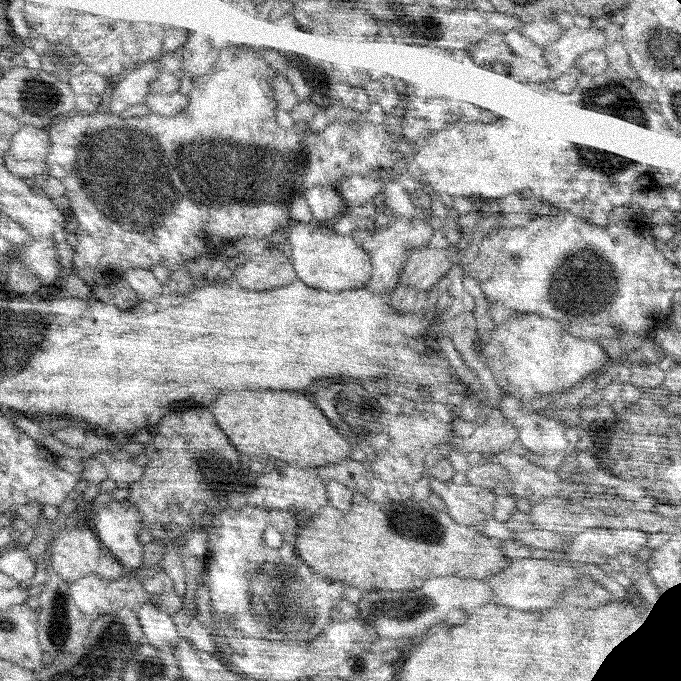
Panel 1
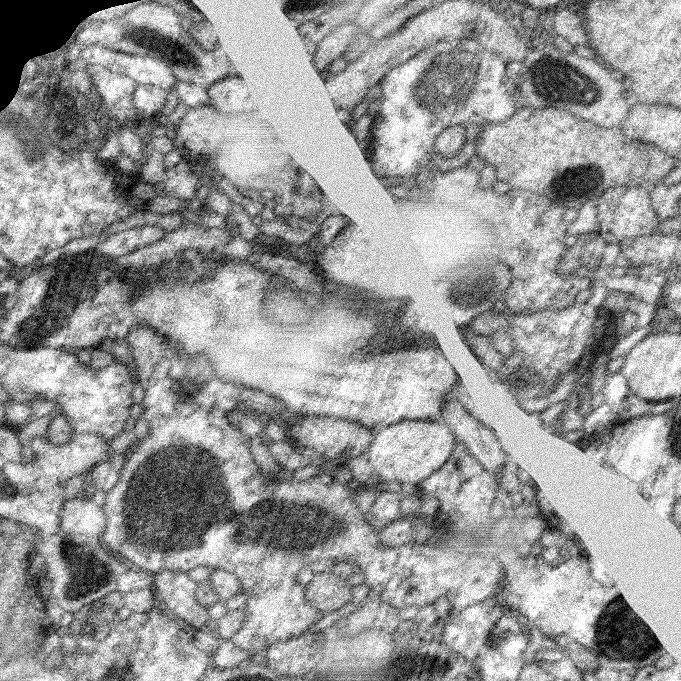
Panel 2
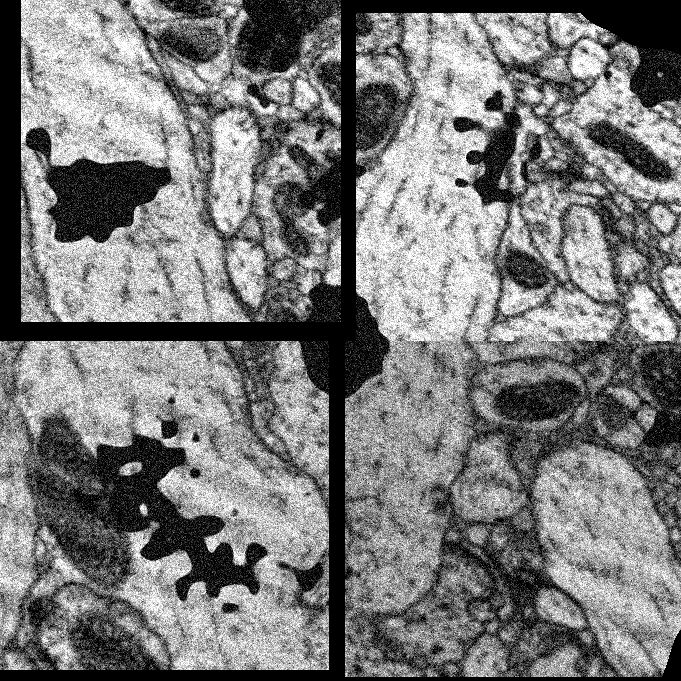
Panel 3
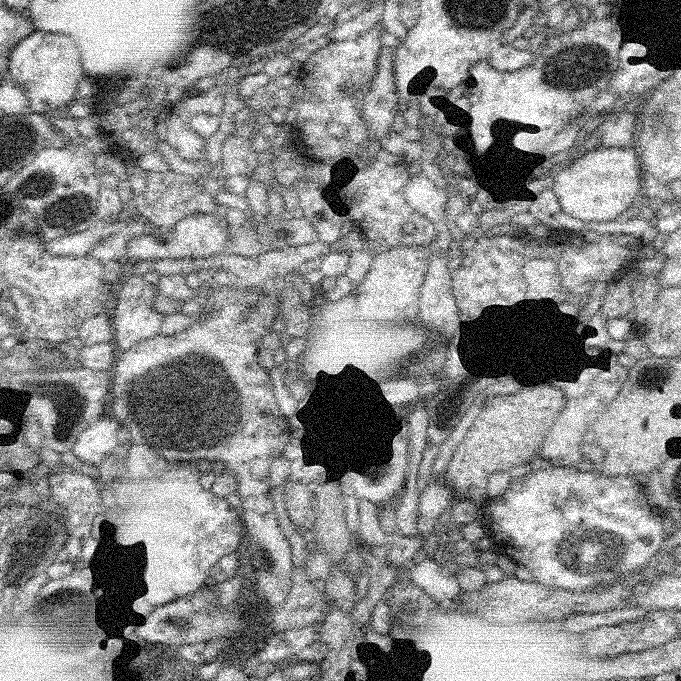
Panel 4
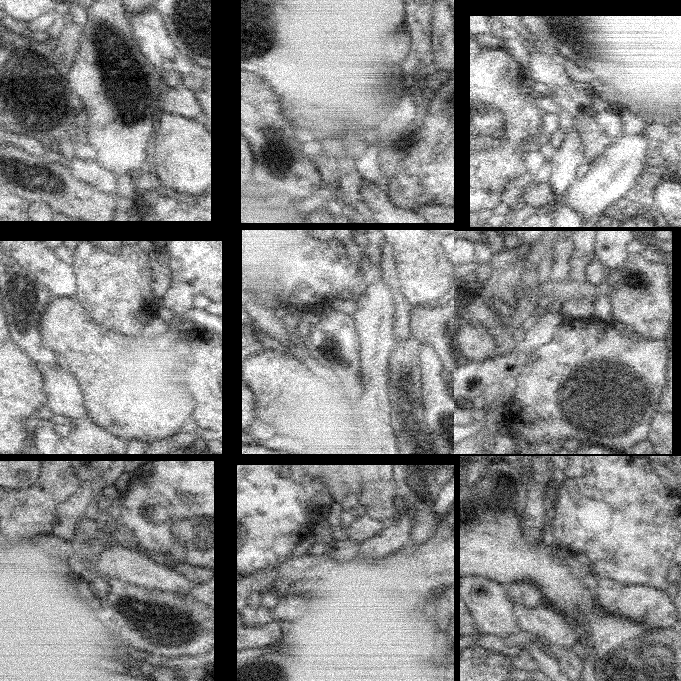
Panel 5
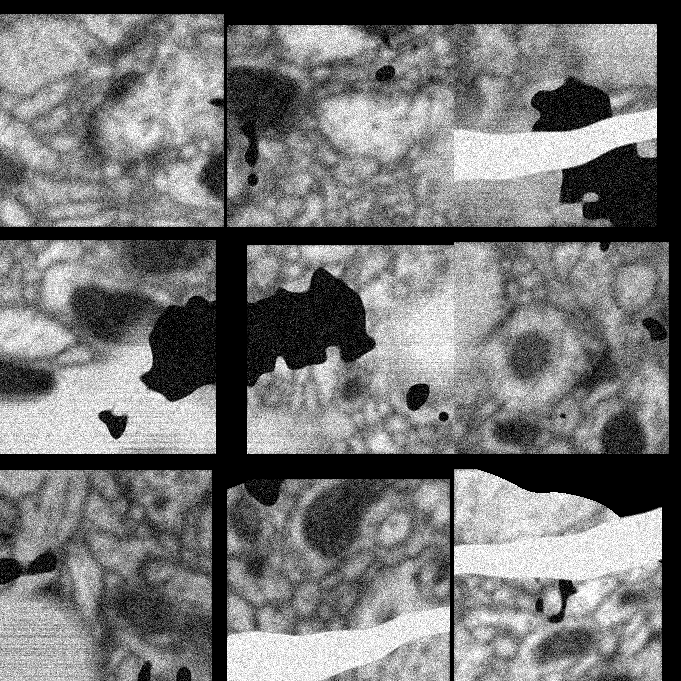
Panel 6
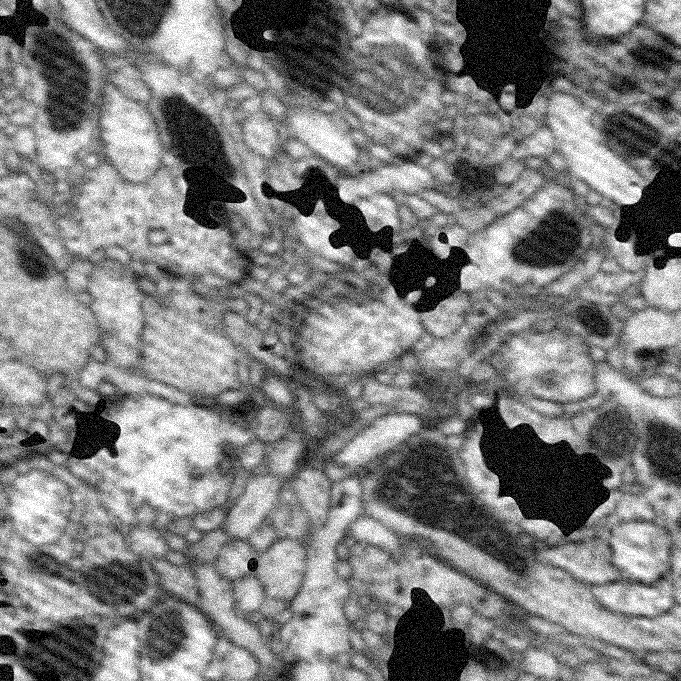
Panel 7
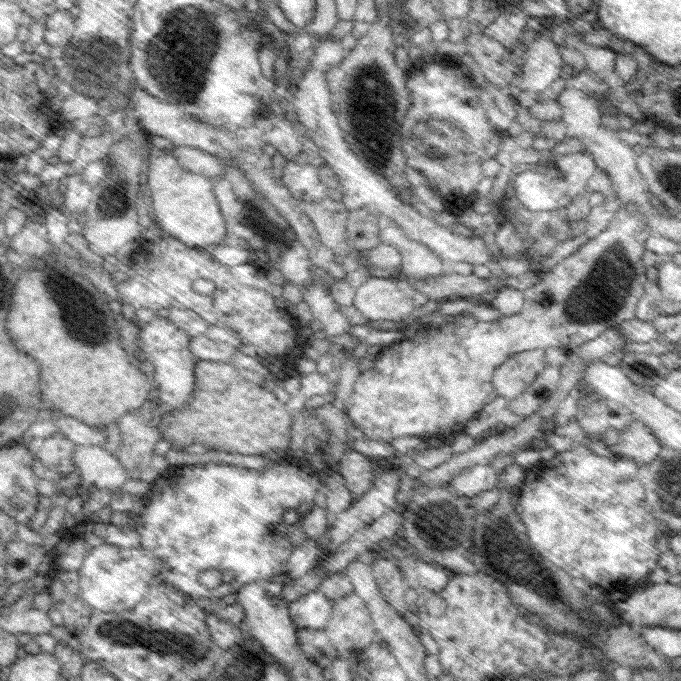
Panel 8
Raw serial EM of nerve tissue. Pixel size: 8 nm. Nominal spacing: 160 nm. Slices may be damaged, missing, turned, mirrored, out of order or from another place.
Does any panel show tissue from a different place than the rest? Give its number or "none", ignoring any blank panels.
3

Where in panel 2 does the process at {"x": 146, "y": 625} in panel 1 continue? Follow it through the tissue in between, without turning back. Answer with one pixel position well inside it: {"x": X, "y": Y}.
{"x": 331, "y": 47}

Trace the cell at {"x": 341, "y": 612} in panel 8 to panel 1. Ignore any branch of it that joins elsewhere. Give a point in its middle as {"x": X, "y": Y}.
{"x": 74, "y": 554}

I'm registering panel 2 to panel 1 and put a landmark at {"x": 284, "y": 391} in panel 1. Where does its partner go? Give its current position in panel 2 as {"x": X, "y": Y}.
{"x": 384, "y": 296}

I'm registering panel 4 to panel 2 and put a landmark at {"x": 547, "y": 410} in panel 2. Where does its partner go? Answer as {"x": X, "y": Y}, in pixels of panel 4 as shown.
{"x": 482, "y": 231}

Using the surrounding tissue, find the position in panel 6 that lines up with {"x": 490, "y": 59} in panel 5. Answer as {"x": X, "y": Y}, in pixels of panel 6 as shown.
{"x": 237, "y": 197}

